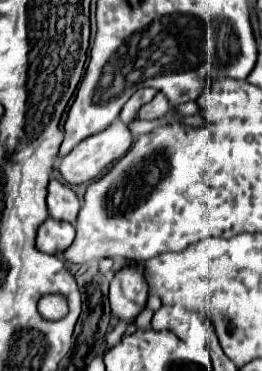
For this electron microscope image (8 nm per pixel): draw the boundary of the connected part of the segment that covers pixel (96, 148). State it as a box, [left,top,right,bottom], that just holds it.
[58,121,134,185]

